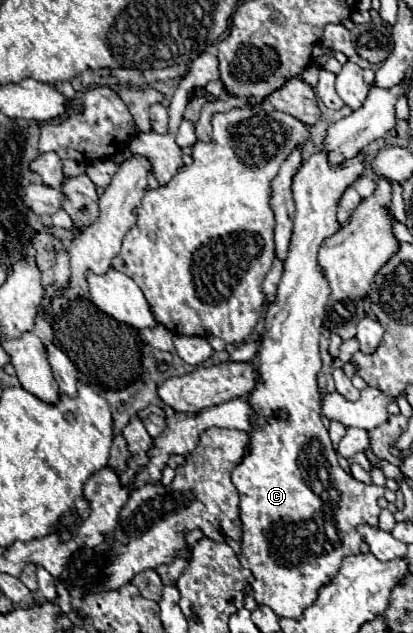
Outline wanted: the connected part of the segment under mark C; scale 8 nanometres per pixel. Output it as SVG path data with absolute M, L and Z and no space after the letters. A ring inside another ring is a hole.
M319 151L315 155L311 155L299 169L299 173L295 175L293 179L293 187L291 187L291 193L293 193L293 201L295 201L295 223L293 223L293 235L291 235L291 245L289 245L289 253L287 253L287 259L285 259L285 271L283 271L283 277L279 281L279 287L277 287L277 295L275 295L275 301L271 301L267 305L267 313L265 313L265 329L263 329L263 335L259 337L259 351L257 351L257 359L255 359L255 371L257 371L257 383L253 387L253 391L247 395L247 401L249 405L253 407L253 413L251 413L251 423L253 423L253 429L247 433L249 435L249 443L247 443L247 451L243 455L243 459L235 465L235 469L231 471L231 481L233 485L237 487L239 491L239 519L241 519L241 553L237 553L237 559L239 563L251 571L253 575L253 581L245 587L245 593L249 597L253 597L259 605L267 605L271 607L279 617L299 617L299 613L303 613L303 609L307 605L311 605L317 597L317 591L319 587L323 587L325 583L331 581L331 577L335 575L335 571L341 567L343 559L349 557L349 555L359 555L359 547L361 547L361 535L357 533L357 525L361 523L369 523L369 525L377 525L377 517L379 517L379 511L381 507L377 505L377 499L385 493L385 487L377 487L377 485L365 485L365 483L359 483L355 481L347 471L343 471L343 467L339 465L337 461L337 455L333 453L333 445L331 445L331 439L329 439L329 433L327 429L323 427L321 423L321 407L319 407L319 389L317 389L317 375L321 371L321 357L319 357L319 333L321 333L321 325L323 325L323 315L325 315L325 305L327 305L327 297L329 297L329 289L327 289L327 281L323 281L323 275L319 273L319 265L315 261L315 253L319 249L319 245L329 237L333 235L337 229L339 229L339 221L335 217L337 213L337 203L339 203L339 197L343 195L343 191L357 179L357 175L363 171L363 161L365 161L365 155L363 153L357 153L353 159L345 161L343 165L329 165L327 163L327 157ZM279 411L285 411L287 419L281 419L277 417Z

